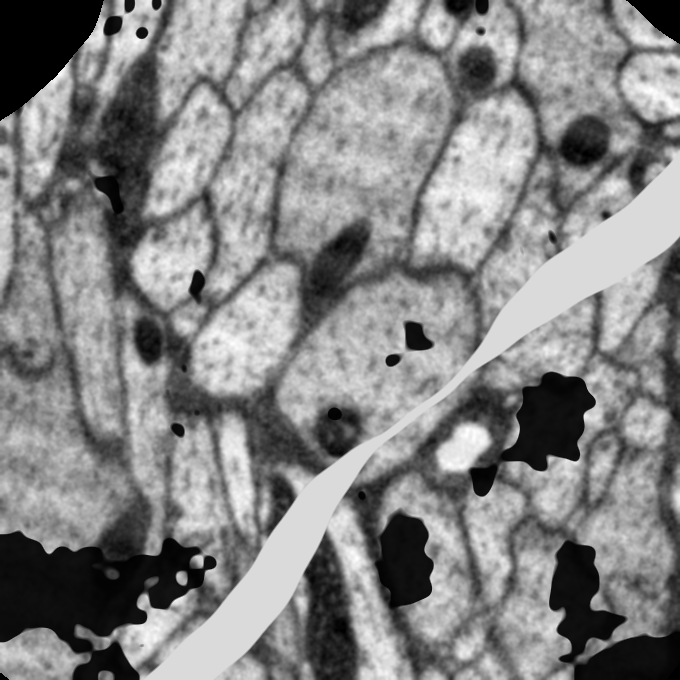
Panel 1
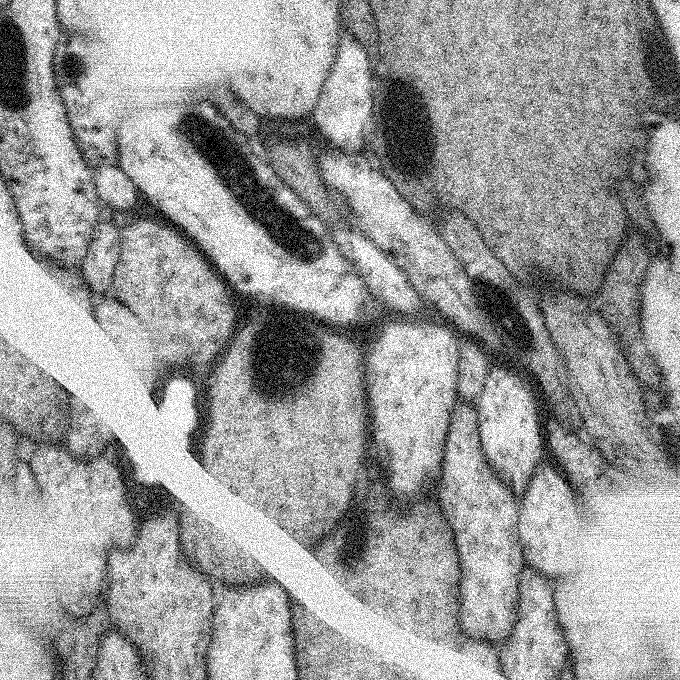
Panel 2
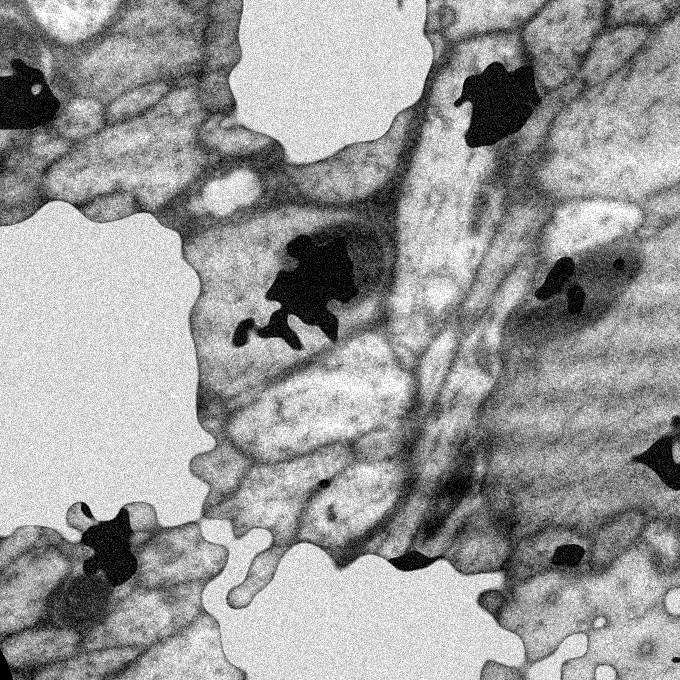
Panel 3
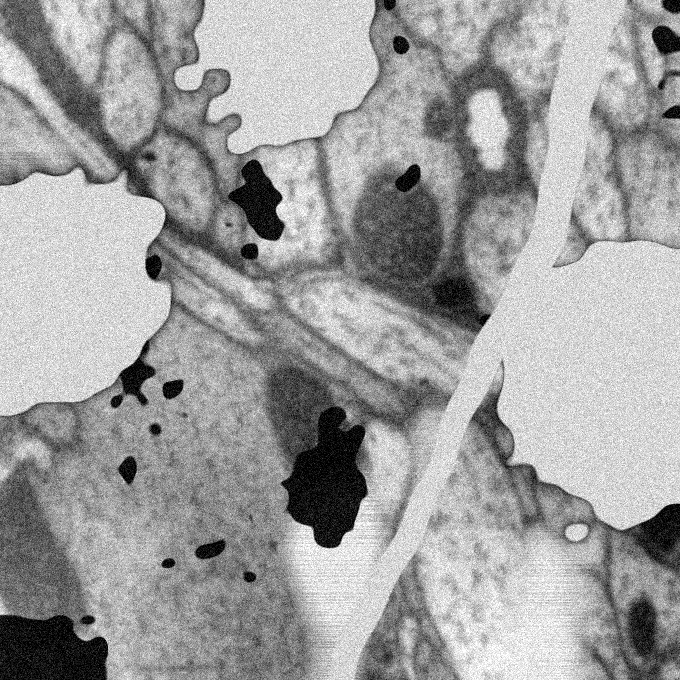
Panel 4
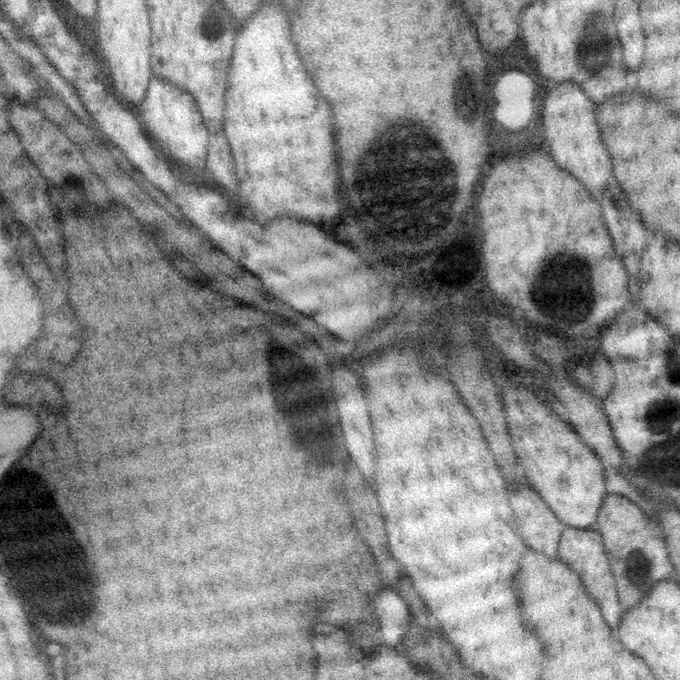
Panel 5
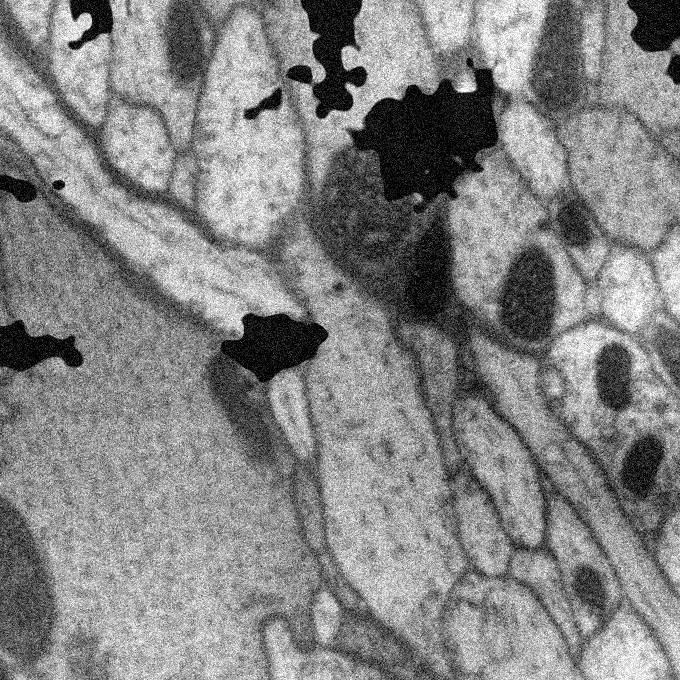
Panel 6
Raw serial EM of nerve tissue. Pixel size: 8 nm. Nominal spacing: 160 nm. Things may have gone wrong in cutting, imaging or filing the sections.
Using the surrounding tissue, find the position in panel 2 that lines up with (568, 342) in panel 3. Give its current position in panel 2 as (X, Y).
(454, 193)

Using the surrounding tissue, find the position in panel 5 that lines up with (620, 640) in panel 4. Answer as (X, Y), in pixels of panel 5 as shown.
(616, 606)

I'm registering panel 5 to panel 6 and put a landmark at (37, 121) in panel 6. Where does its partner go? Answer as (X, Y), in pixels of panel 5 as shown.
(79, 62)

